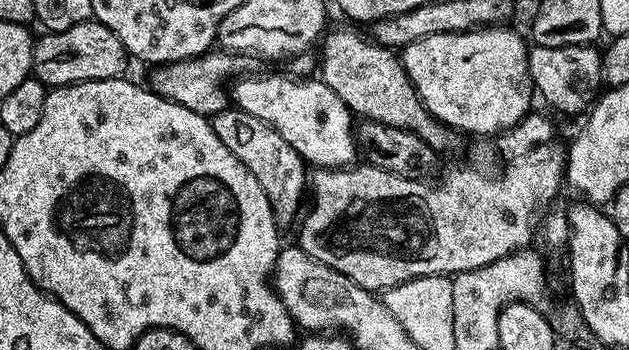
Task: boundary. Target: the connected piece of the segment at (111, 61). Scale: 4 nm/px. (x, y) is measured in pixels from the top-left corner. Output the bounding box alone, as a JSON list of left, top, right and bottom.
[32,21,130,88]

